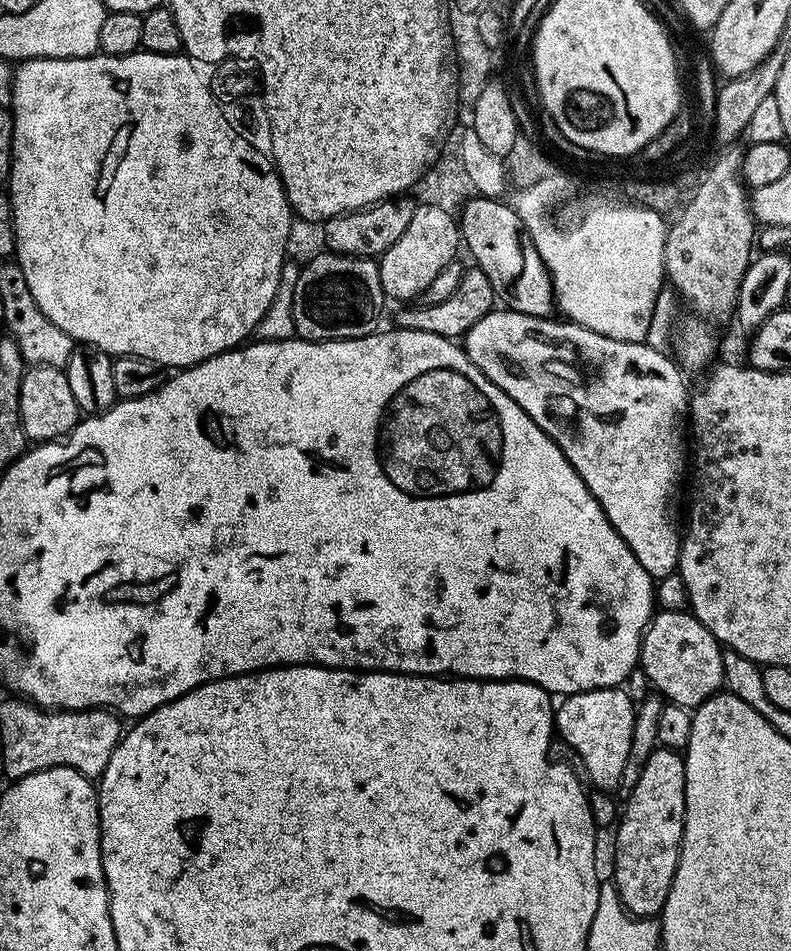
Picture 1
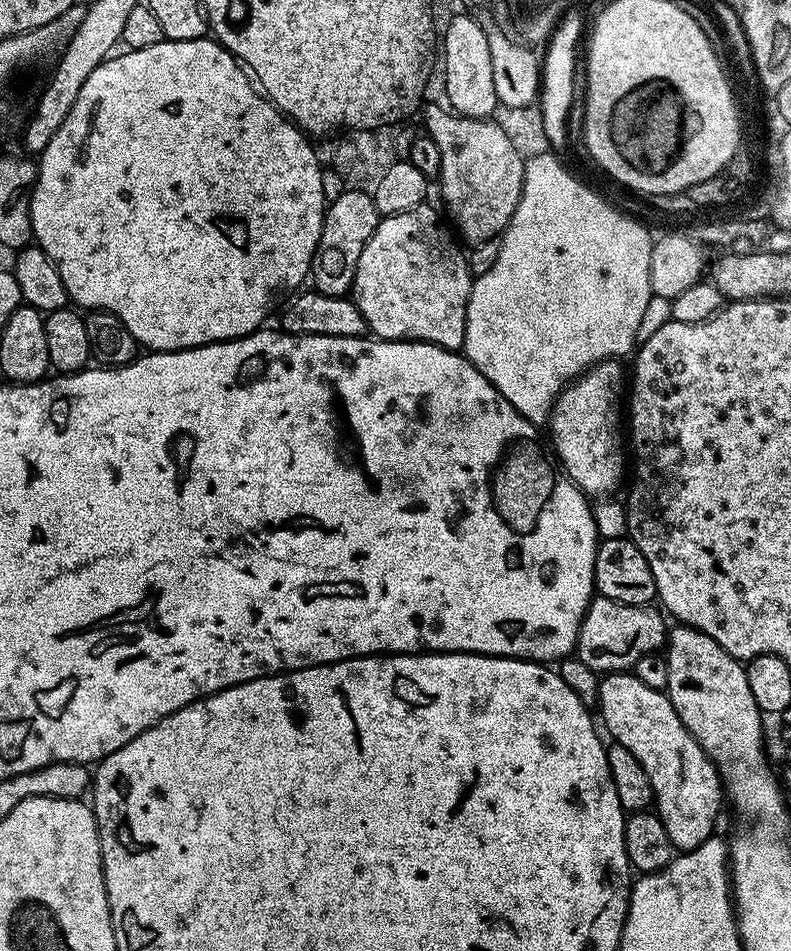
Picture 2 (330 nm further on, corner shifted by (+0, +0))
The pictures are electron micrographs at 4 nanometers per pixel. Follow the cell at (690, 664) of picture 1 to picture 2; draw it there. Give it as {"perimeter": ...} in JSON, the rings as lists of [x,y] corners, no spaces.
{"perimeter":[[[597,595],[589,604],[580,633],[576,639],[575,655],[592,672],[607,674],[635,669],[638,658],[651,652],[660,652],[666,644],[665,617],[652,606],[619,604]]]}

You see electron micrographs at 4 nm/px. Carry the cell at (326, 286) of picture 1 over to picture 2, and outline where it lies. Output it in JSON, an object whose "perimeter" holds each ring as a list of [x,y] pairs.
{"perimeter":[[[346,190],[325,207],[318,246],[311,253],[310,284],[315,291],[327,296],[351,293],[358,258],[362,258],[362,250],[366,250],[366,242],[370,242],[381,219],[380,211],[367,191]]]}

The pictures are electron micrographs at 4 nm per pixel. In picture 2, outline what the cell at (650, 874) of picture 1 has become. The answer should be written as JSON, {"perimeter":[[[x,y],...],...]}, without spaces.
{"perimeter":[[[631,671],[610,672],[610,673],[607,673],[607,675],[605,675],[603,677],[603,679],[601,679],[601,680],[604,680],[604,681],[602,681],[601,684],[600,684],[600,716],[601,717],[599,716],[599,719],[602,721],[602,724],[603,724],[602,719],[604,719],[604,724],[605,724],[606,727],[608,727],[609,734],[613,736],[611,739],[613,741],[615,741],[615,743],[621,744],[621,746],[623,748],[625,748],[626,750],[630,750],[630,754],[634,754],[634,758],[638,758],[638,762],[642,766],[642,770],[646,770],[646,778],[650,778],[650,786],[652,787],[652,795],[654,797],[654,811],[655,811],[656,815],[660,817],[660,821],[662,822],[662,826],[666,826],[666,834],[670,834],[670,842],[672,843],[673,849],[679,850],[680,852],[689,852],[690,850],[694,850],[698,846],[702,846],[702,842],[706,842],[707,840],[713,839],[715,832],[712,832],[712,831],[715,830],[716,819],[718,819],[719,816],[720,816],[720,803],[722,803],[723,800],[724,800],[724,803],[725,803],[725,800],[726,800],[726,792],[725,792],[725,789],[722,787],[722,776],[721,776],[721,773],[717,772],[716,766],[715,766],[715,764],[713,764],[711,758],[709,756],[707,756],[706,753],[704,753],[704,751],[702,750],[702,746],[698,746],[698,742],[690,734],[690,730],[686,730],[686,726],[682,722],[682,718],[678,718],[678,714],[676,713],[676,708],[670,702],[670,698],[668,697],[667,691],[659,692],[658,690],[654,690],[650,686],[646,686],[646,682],[638,682],[638,678]]]}

